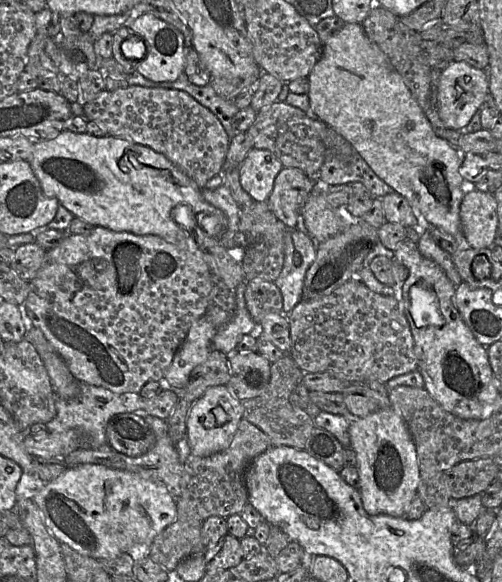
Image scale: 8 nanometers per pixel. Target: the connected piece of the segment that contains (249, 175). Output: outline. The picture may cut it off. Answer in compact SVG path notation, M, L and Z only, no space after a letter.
M251 149L240 166L240 183L254 201L266 202L283 165L270 151Z

